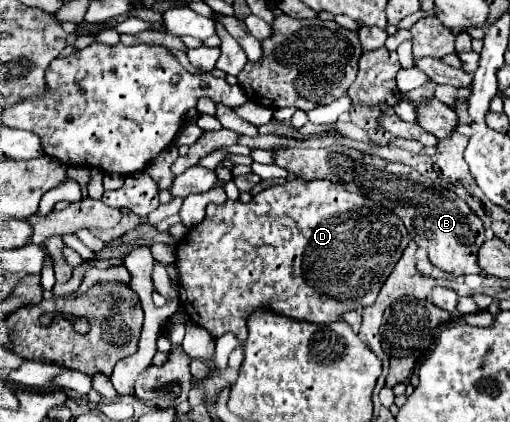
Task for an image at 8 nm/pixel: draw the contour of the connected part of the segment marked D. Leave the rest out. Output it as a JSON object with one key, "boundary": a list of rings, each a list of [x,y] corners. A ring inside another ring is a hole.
{"boundary":[[[287,180],[285,184],[261,190],[247,204],[227,200],[207,206],[205,220],[193,226],[177,244],[181,306],[191,322],[209,330],[213,338],[233,332],[239,344],[247,340],[247,318],[259,308],[293,320],[331,324],[345,312],[361,310],[375,302],[409,240],[411,236],[405,224],[393,210],[365,196],[357,196],[341,188],[341,184],[333,184],[331,180]]]}

